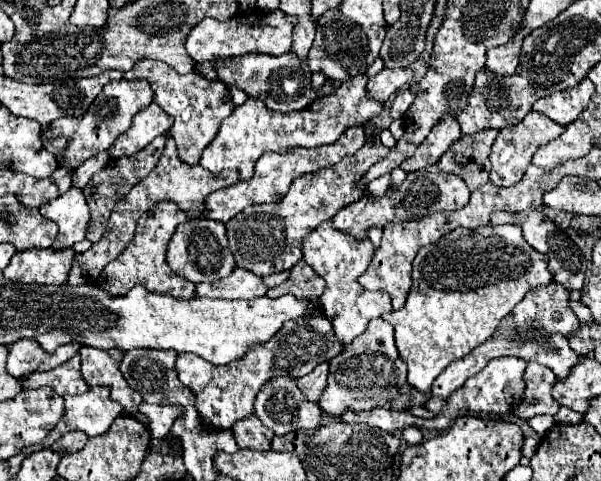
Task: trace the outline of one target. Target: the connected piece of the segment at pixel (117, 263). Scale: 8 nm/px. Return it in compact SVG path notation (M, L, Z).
M157 203L155 207L151 207L145 215L141 215L139 223L137 223L137 231L135 231L135 237L133 241L125 247L125 251L115 259L111 261L101 277L99 277L99 285L101 289L105 291L111 291L113 295L123 295L127 293L131 287L135 285L143 285L147 287L149 291L155 291L155 293L171 293L175 295L177 299L189 299L189 297L195 297L195 283L189 283L187 279L175 275L167 261L165 261L165 251L167 251L167 243L173 235L173 231L177 229L179 223L185 223L187 221L187 215L185 211L181 211L175 203Z

